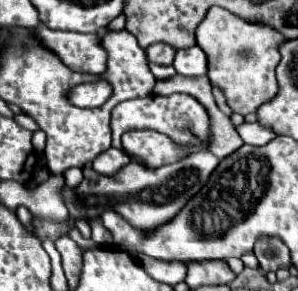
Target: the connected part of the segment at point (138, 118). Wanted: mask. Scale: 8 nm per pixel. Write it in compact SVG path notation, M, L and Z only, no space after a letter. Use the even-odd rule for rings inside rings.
M149 94L145 98L125 100L125 102L117 104L115 110L113 110L113 116L111 116L113 146L123 148L121 146L121 134L129 132L129 130L137 130L137 128L151 128L151 130L163 132L169 138L173 138L177 144L191 146L193 152L205 150L207 142L209 142L209 118L207 118L207 112L195 98L191 98L187 94L173 94L173 96Z

